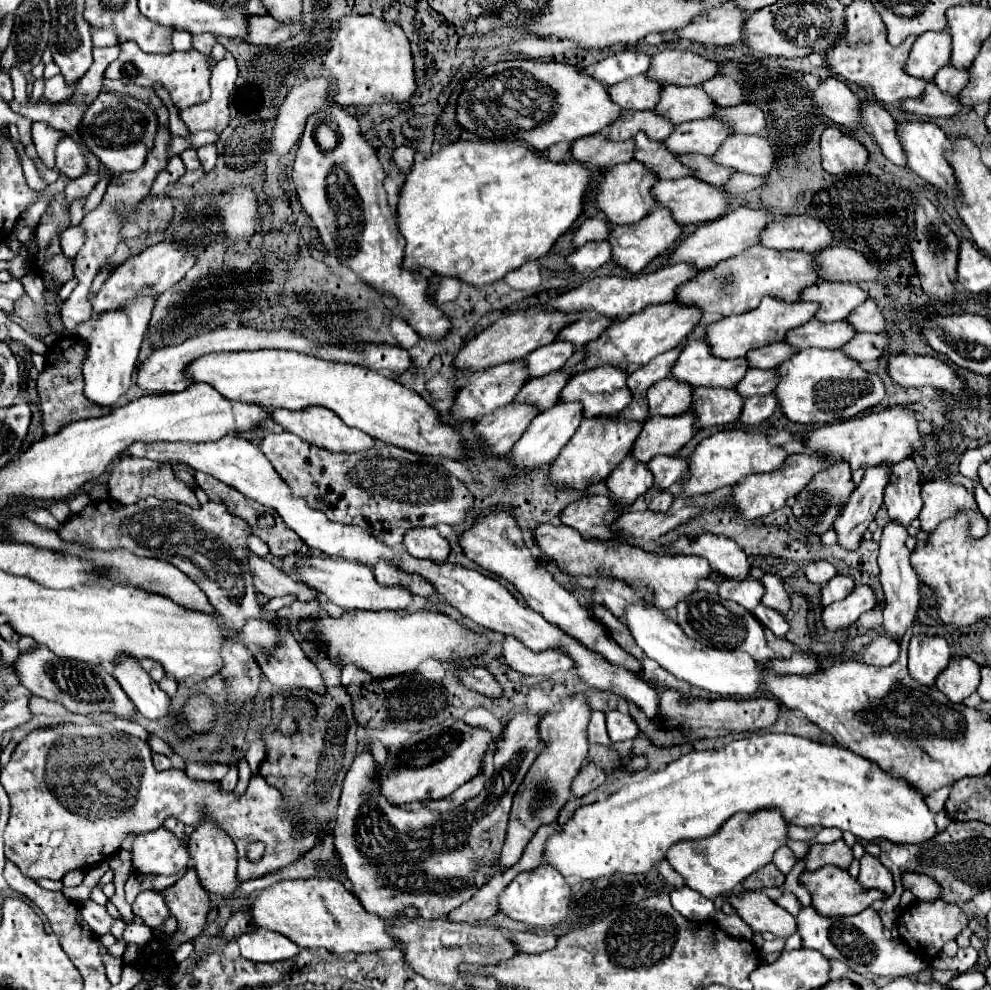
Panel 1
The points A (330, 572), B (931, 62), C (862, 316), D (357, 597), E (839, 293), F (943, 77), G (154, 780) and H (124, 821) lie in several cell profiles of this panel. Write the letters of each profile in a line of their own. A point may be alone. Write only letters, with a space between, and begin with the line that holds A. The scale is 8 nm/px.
A D
B
C
E
F
G H

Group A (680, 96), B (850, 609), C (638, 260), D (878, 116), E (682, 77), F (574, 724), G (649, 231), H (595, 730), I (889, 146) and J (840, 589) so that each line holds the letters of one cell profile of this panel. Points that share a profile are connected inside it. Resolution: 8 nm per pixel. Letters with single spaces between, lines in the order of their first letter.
A
B
C G
D I
E
F
H
J

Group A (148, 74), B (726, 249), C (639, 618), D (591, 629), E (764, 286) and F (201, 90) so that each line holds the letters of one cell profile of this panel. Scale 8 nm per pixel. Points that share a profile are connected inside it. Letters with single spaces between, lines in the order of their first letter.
A F
B
C
D
E

